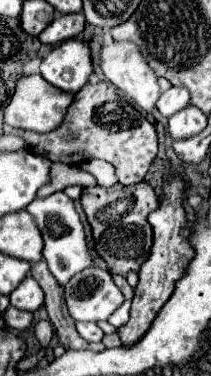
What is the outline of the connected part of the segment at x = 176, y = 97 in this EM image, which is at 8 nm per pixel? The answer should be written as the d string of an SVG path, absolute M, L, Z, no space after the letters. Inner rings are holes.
M172 87L166 93L160 95L156 107L162 113L162 117L172 117L174 113L182 111L190 103L190 93L184 87Z

